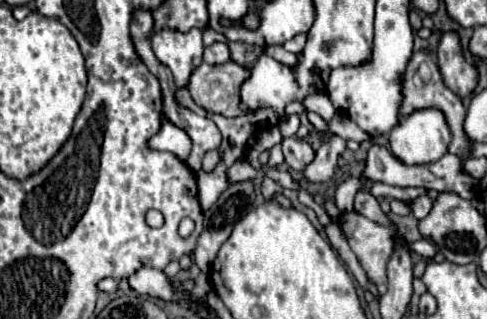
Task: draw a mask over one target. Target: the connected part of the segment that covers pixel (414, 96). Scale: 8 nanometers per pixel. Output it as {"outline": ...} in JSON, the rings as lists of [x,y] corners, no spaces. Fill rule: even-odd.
{"outline":[[[415,52],[409,60],[409,66],[407,66],[407,72],[405,72],[405,84],[403,84],[403,104],[401,104],[401,118],[407,118],[409,114],[413,114],[415,110],[423,110],[423,108],[435,108],[435,110],[441,110],[451,132],[453,132],[453,140],[449,144],[449,152],[451,154],[457,154],[461,158],[467,158],[469,156],[469,148],[471,148],[471,140],[467,138],[465,130],[463,130],[463,118],[467,114],[461,98],[457,94],[453,94],[441,80],[441,74],[439,74],[439,68],[437,68],[437,60],[433,54],[427,54],[427,52]]]}

